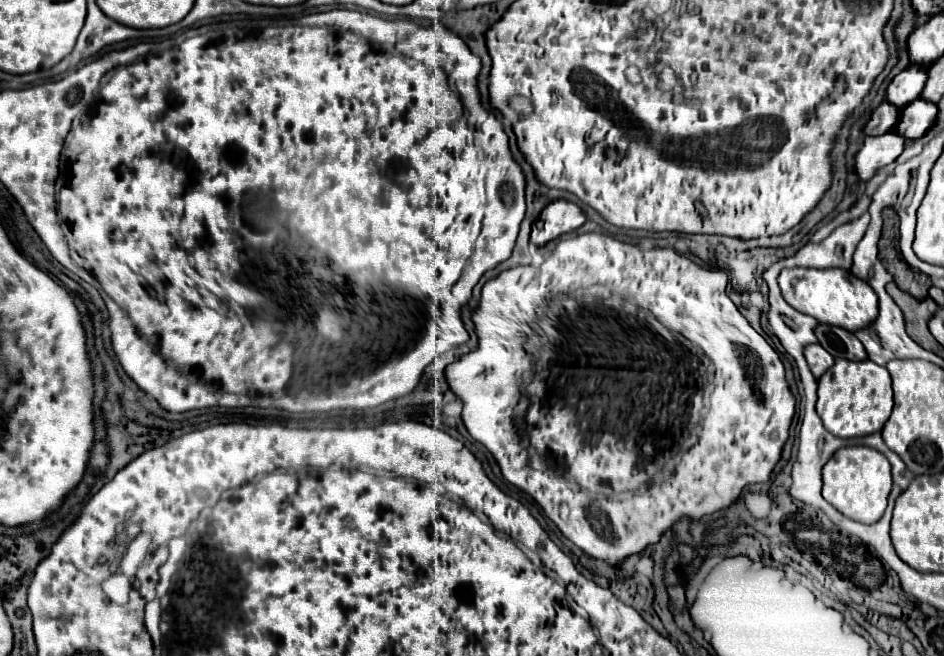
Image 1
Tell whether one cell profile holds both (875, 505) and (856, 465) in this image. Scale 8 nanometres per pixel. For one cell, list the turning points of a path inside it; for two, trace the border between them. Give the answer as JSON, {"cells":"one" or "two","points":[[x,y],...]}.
{"cells":"one","points":[[873,482]]}

